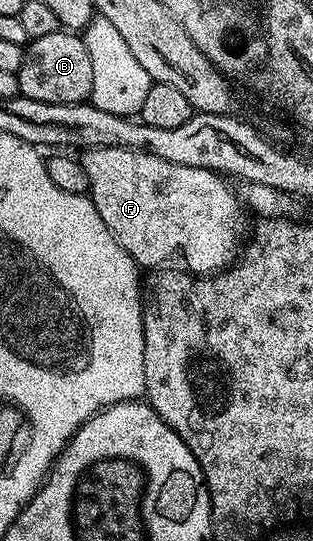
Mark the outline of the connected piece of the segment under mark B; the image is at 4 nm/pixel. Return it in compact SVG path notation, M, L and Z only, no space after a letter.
M67 29L50 33L47 37L31 40L24 47L22 69L16 75L19 94L25 99L46 101L47 103L82 103L92 94L94 85L94 69L90 65L90 53L86 53L86 45L79 34Z

